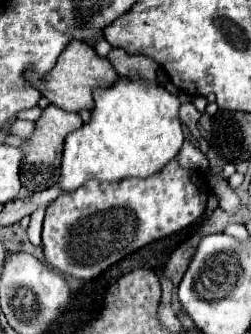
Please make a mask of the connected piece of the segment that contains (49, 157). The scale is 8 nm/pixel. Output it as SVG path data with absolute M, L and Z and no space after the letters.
M49 105L43 115L39 117L39 121L35 123L35 133L23 143L23 163L21 163L21 183L29 193L37 193L37 191L45 191L51 185L55 185L59 181L59 165L61 165L61 153L63 153L63 141L65 137L79 129L83 125L81 117L77 113L69 113L63 111L55 105Z

